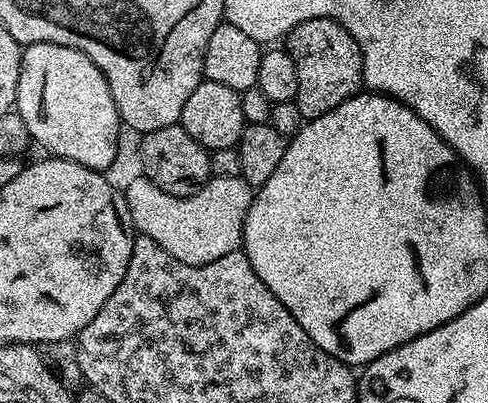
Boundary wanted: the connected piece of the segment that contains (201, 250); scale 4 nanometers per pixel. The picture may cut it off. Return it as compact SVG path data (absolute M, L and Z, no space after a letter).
M137 174L128 185L122 188L126 198L126 206L130 210L133 229L146 238L154 238L166 254L174 254L178 262L186 262L190 266L202 266L206 262L218 262L218 258L226 258L226 254L237 251L244 238L246 214L252 205L254 189L246 183L243 176L212 176L207 184L201 184L187 194L173 194L162 190L143 174Z

